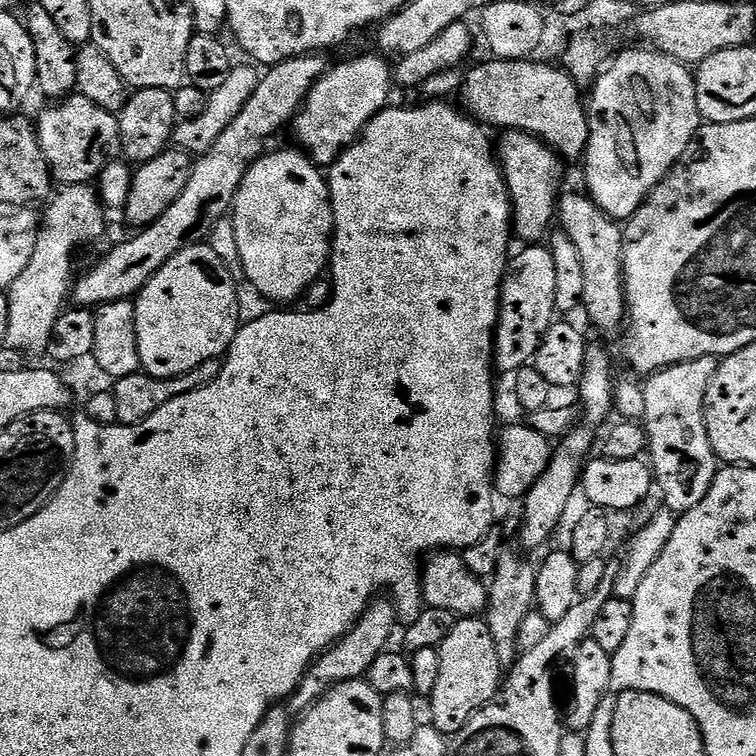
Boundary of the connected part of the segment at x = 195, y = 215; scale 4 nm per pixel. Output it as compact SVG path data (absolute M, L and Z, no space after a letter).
M313 54L271 65L261 75L258 90L250 94L250 102L242 106L238 118L222 130L218 142L210 146L208 153L193 163L190 182L186 182L186 190L178 194L178 202L174 202L174 206L170 206L170 210L166 210L155 224L139 229L132 234L136 236L110 249L97 262L96 268L90 269L81 280L79 277L70 292L71 303L92 310L101 304L132 300L139 296L150 278L154 278L154 274L158 274L158 270L174 258L174 254L186 250L191 244L205 243L211 237L215 224L231 213L238 186L242 186L242 178L246 178L255 160L265 155L268 139L295 121L310 90L328 71L330 64L324 59L323 55Z

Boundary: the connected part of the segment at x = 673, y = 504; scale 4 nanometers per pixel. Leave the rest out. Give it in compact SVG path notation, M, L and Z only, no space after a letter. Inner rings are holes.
M707 356L675 364L651 373L642 387L646 394L644 431L648 433L647 455L652 455L650 467L654 484L663 507L677 514L694 510L710 490L718 471L718 457L704 421L704 399L712 375L716 373L717 357Z

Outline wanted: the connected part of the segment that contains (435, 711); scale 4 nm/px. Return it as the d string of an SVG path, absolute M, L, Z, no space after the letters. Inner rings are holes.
M480 618L457 619L448 637L440 643L439 650L442 667L438 673L438 686L434 686L430 697L430 723L441 734L455 734L463 730L479 708L494 699L502 683L502 669L494 651L494 638L490 638L487 623Z

